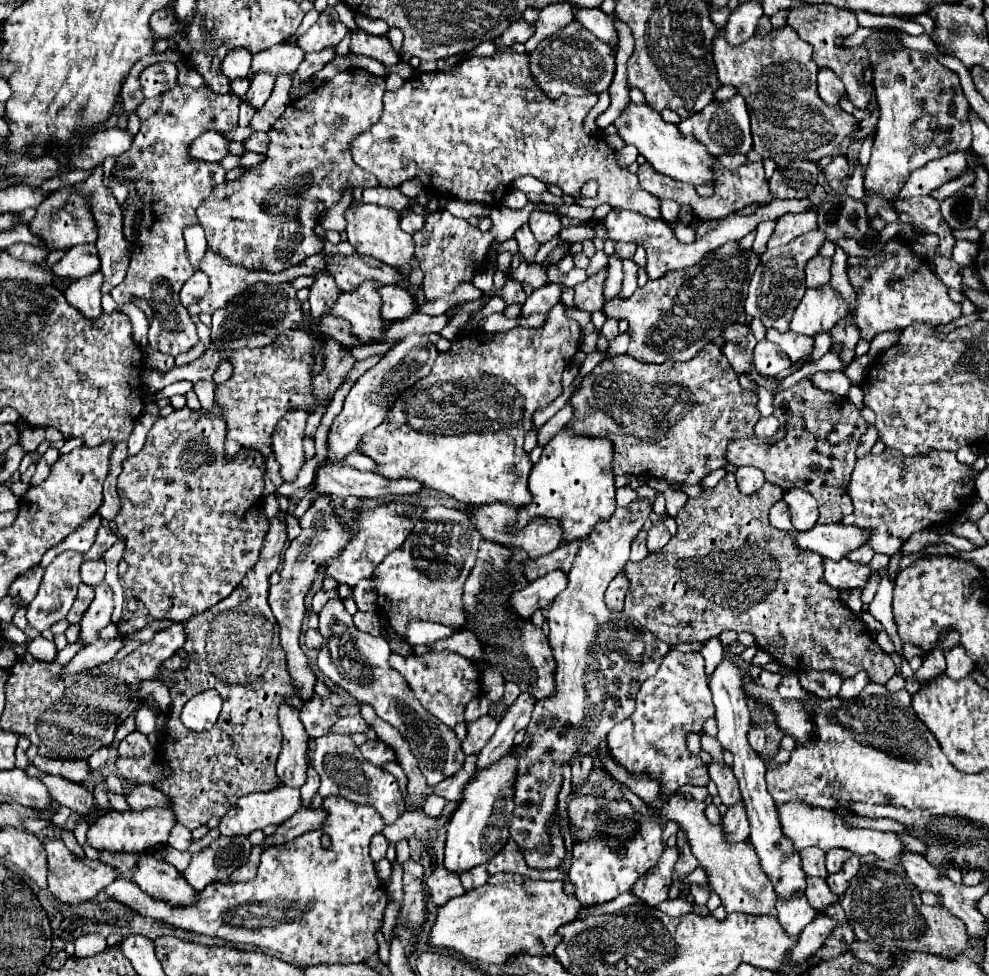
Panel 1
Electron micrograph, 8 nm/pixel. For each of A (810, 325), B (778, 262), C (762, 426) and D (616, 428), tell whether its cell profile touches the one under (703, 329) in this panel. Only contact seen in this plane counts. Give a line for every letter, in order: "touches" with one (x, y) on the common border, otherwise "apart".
A: apart
B: touches (749, 283)
C: apart
D: touches (669, 360)

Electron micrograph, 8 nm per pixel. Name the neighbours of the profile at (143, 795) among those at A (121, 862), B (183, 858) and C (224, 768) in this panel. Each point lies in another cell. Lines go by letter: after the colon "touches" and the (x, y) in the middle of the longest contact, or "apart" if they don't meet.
A: apart
B: apart
C: touches (164, 794)

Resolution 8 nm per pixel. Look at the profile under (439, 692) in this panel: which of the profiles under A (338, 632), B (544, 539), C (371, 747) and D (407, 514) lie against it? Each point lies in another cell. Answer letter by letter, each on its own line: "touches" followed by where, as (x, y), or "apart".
A: touches (416, 697)
B: apart
C: apart
D: apart

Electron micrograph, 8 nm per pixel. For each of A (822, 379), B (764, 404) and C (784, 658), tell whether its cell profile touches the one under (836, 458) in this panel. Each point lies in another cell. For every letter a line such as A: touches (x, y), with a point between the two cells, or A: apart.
A: touches (825, 390)
B: touches (772, 405)
C: touches (775, 484)

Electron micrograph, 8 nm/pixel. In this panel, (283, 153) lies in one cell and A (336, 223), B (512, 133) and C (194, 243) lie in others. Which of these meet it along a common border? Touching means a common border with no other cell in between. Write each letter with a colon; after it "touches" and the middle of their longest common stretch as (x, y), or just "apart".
A: touches (335, 203)
B: touches (361, 133)
C: touches (204, 235)

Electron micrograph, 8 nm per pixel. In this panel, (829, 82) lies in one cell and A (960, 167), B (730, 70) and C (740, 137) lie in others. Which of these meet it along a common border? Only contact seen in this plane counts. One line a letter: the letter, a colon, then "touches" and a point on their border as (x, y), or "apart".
A: apart
B: touches (818, 92)
C: apart

